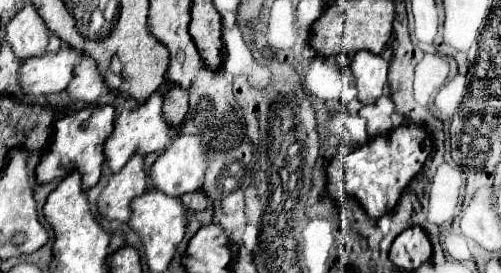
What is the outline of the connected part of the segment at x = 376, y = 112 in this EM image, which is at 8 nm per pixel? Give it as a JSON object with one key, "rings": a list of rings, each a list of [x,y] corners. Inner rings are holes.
{"rings":[[[379,97],[375,103],[371,103],[359,111],[359,115],[363,119],[367,119],[367,131],[371,137],[391,131],[393,113],[395,113],[395,103],[391,101],[391,97]]]}

